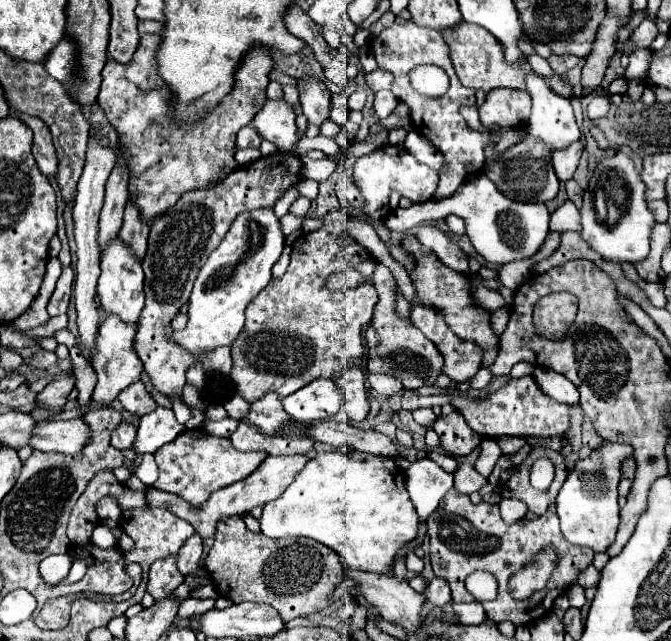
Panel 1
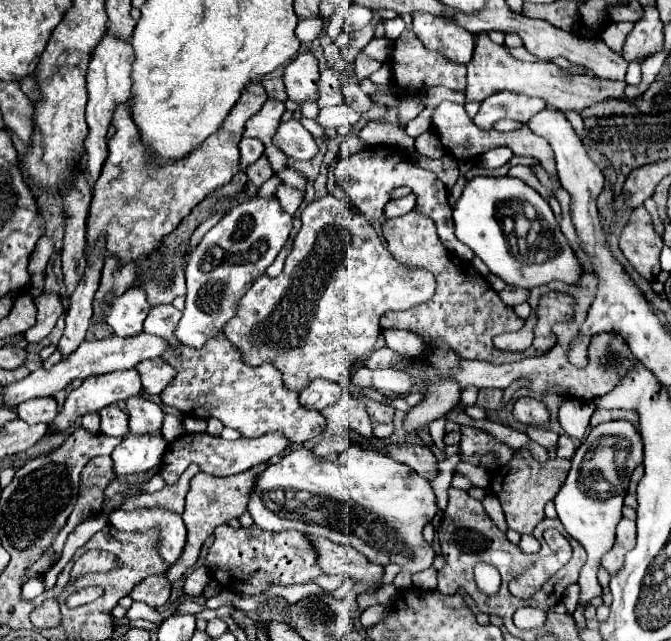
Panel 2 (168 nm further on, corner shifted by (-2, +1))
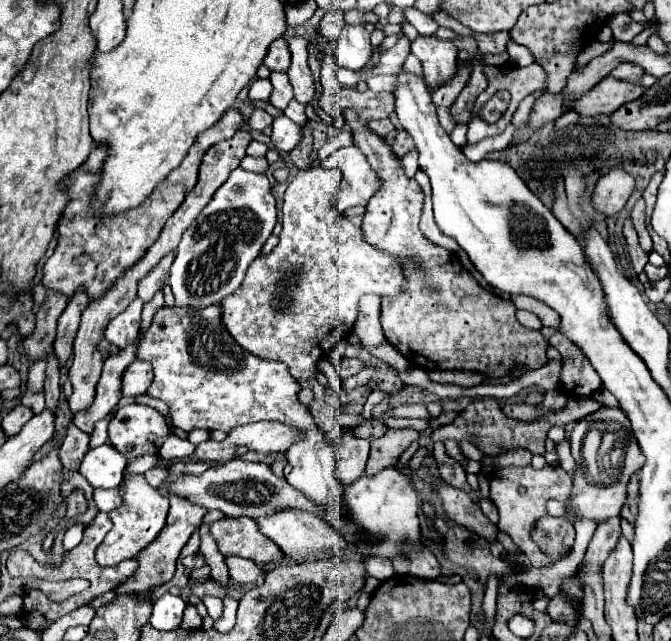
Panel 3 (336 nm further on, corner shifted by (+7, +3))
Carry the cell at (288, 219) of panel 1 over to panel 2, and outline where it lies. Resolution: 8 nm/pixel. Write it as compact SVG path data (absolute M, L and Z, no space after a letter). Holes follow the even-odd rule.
M278 184L278 192L276 192L276 198L280 202L280 206L294 216L294 212L298 210L298 206L302 204L302 198L304 198L304 192L298 190L298 188L292 188L288 184Z

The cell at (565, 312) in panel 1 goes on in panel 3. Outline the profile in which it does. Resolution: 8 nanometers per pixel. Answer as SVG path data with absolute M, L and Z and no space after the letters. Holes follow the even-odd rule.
M345 110L345 122L351 126L355 146L369 158L373 170L377 170L383 180L381 194L369 200L367 214L363 216L363 236L371 246L401 258L401 262L405 262L405 276L409 278L409 290L405 290L405 294L393 300L387 298L381 304L385 338L413 366L427 370L485 372L497 368L497 374L505 376L513 366L523 366L527 370L543 366L549 346L545 336L521 326L511 300L503 300L481 288L453 252L433 246L421 234L419 218L423 212L423 194L417 182L405 178L401 162L395 160L391 148L359 120L355 110Z

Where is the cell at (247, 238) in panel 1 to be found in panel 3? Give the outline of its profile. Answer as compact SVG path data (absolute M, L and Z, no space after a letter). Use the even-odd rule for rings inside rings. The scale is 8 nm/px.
M243 168L233 170L221 190L213 196L213 202L209 202L209 206L199 214L197 224L185 230L181 246L177 248L169 270L175 308L203 310L205 306L219 304L225 296L235 292L251 262L261 256L261 248L273 234L275 224L277 206L267 176L253 174Z

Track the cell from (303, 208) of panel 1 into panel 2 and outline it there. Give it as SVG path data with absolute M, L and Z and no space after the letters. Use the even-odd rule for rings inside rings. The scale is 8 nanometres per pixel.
M288 166L281 172L275 174L279 176L284 183L290 186L296 186L296 188L300 188L300 190L304 190L304 186L306 186L306 178L304 178L304 176L299 176Z

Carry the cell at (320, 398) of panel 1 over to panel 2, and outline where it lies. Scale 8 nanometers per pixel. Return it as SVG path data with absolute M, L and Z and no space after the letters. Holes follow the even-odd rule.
M314 380L314 384L306 386L300 392L300 404L312 410L324 410L326 406L334 404L340 398L340 394L342 390L338 384L326 380Z

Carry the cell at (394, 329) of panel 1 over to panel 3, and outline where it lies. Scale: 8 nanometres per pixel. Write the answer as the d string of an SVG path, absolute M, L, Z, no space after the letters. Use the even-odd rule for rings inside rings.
M341 358L341 360L339 360L339 364L337 364L337 372L339 372L341 380L345 380L345 378L349 378L349 376L359 374L363 368L365 368L365 362L363 362L363 360L359 360L359 358L345 358L345 360Z

